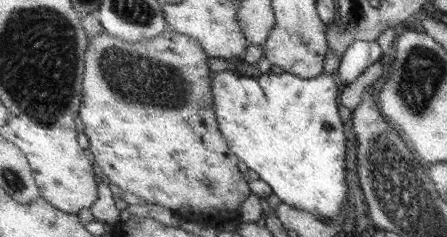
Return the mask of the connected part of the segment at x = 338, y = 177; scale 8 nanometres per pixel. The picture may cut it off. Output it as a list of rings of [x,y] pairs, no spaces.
[[[358,41],[353,42],[352,45],[345,51],[343,58],[341,58],[340,66],[332,74],[324,73],[318,75],[313,79],[303,79],[300,76],[293,75],[287,71],[281,74],[275,74],[274,72],[267,73],[253,73],[251,75],[241,74],[231,69],[218,71],[214,73],[214,81],[211,82],[211,87],[214,89],[213,104],[215,105],[215,111],[217,112],[218,125],[223,135],[230,141],[231,151],[235,152],[235,155],[239,156],[239,159],[249,167],[253,169],[255,173],[258,173],[261,181],[269,186],[272,193],[274,193],[283,203],[299,210],[305,210],[314,216],[324,216],[325,219],[331,219],[333,215],[339,213],[339,209],[343,207],[343,203],[347,201],[347,183],[345,183],[345,133],[343,133],[343,122],[341,121],[341,115],[339,115],[339,103],[337,99],[340,98],[341,83],[350,84],[356,81],[357,77],[375,62],[380,60],[384,56],[379,43]]]

